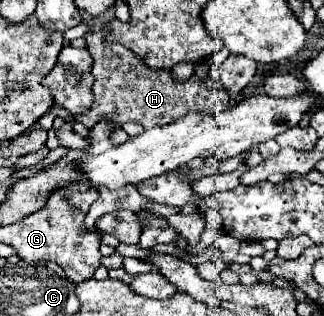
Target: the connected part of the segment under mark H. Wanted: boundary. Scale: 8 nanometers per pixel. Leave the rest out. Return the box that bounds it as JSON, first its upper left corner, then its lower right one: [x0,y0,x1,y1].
[75,18,229,128]

